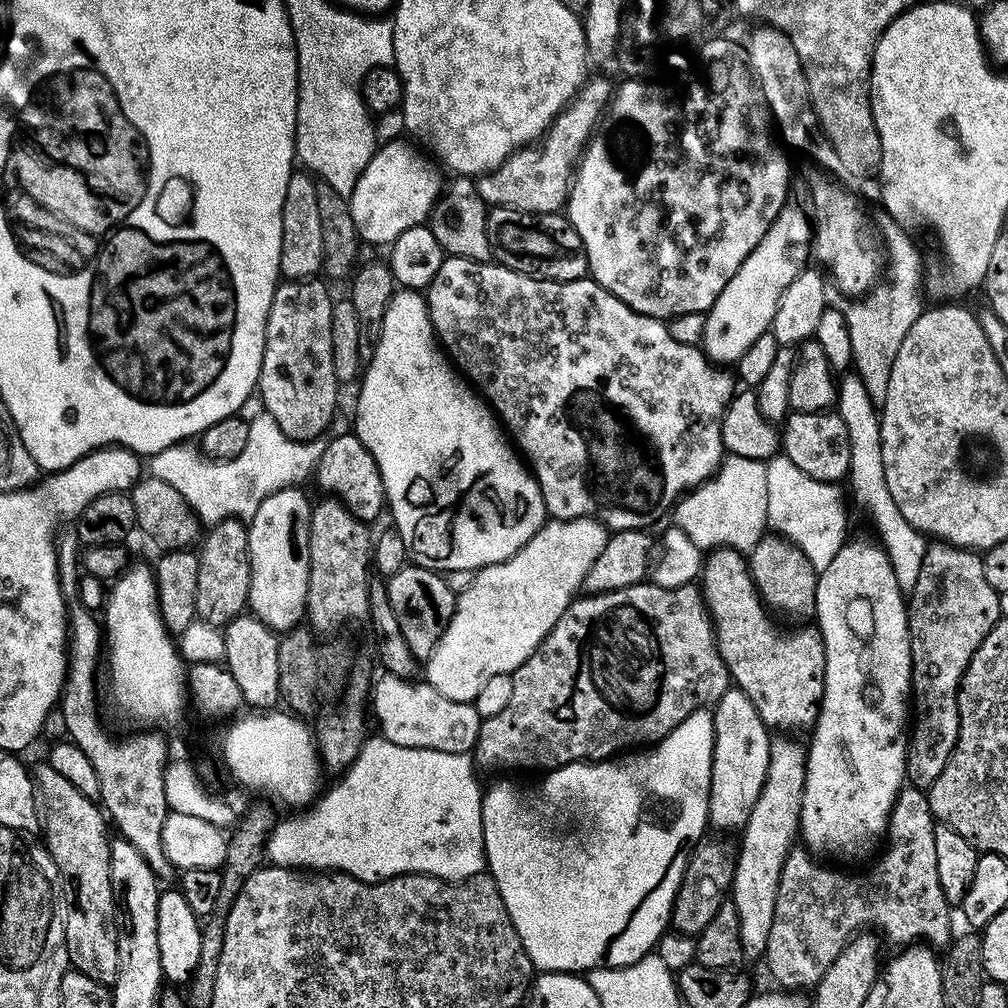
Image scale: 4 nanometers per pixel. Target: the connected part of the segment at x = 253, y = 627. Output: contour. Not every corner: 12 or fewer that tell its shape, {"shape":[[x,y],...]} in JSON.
{"shape":[[257,616],[223,625],[223,663],[244,704],[281,699],[281,637]]}

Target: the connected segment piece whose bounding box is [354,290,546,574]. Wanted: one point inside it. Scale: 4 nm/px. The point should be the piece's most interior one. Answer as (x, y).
(461, 500)

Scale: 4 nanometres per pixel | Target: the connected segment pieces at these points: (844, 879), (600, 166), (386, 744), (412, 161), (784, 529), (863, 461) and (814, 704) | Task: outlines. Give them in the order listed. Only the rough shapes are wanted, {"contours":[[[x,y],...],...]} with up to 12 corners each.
{"contours":[[[900,789],[880,861],[793,847],[763,963],[812,990],[861,930],[947,945],[928,797]],[[747,51],[615,85],[566,192],[591,279],[707,313],[789,199]],[[365,739],[263,844],[356,880],[485,871],[471,755]],[[415,143],[377,147],[348,200],[365,245],[423,225],[442,191]],[[777,454],[767,527],[819,570],[846,542],[844,500]],[[854,370],[838,380],[848,482],[903,591],[927,559],[923,533],[886,487],[877,407]],[[745,553],[702,564],[731,683],[768,729],[811,729],[826,654],[815,626],[783,632]]]}

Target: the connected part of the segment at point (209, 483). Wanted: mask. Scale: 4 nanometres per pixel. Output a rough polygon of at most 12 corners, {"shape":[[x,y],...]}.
{"shape":[[265,414],[246,450],[214,460],[195,443],[150,472],[201,525],[247,522],[270,494],[315,473],[323,439],[295,440]]}

